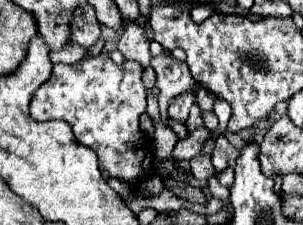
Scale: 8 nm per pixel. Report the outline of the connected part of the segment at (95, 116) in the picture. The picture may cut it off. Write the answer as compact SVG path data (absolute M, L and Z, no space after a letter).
M105 53L87 57L75 65L57 63L51 77L35 91L31 99L31 117L35 121L67 121L79 143L91 147L101 167L111 177L133 183L135 177L153 173L151 147L143 143L139 115L146 111L147 96L142 82L143 67L136 61L117 65Z

